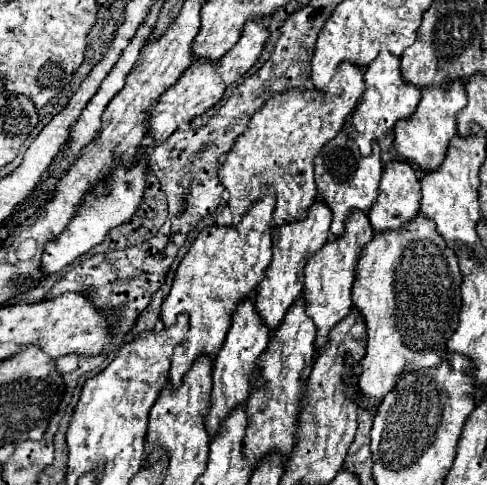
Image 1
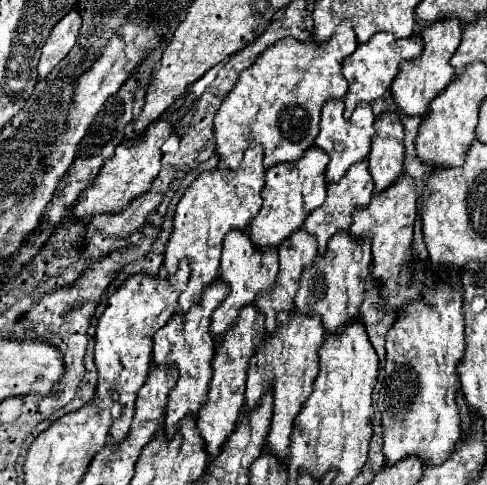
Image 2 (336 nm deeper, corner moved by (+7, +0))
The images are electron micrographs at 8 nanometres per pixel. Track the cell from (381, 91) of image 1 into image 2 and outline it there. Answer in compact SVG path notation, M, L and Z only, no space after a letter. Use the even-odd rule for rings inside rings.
M381 32L381 34L373 36L367 44L359 44L357 50L343 62L343 76L349 82L349 90L343 98L345 118L347 120L351 118L351 114L357 108L359 102L371 104L377 98L381 98L391 88L391 82L399 74L401 62L411 62L411 60L419 58L421 52L423 52L423 42L421 40L411 40L411 38L397 40L393 34L387 34L387 32Z

